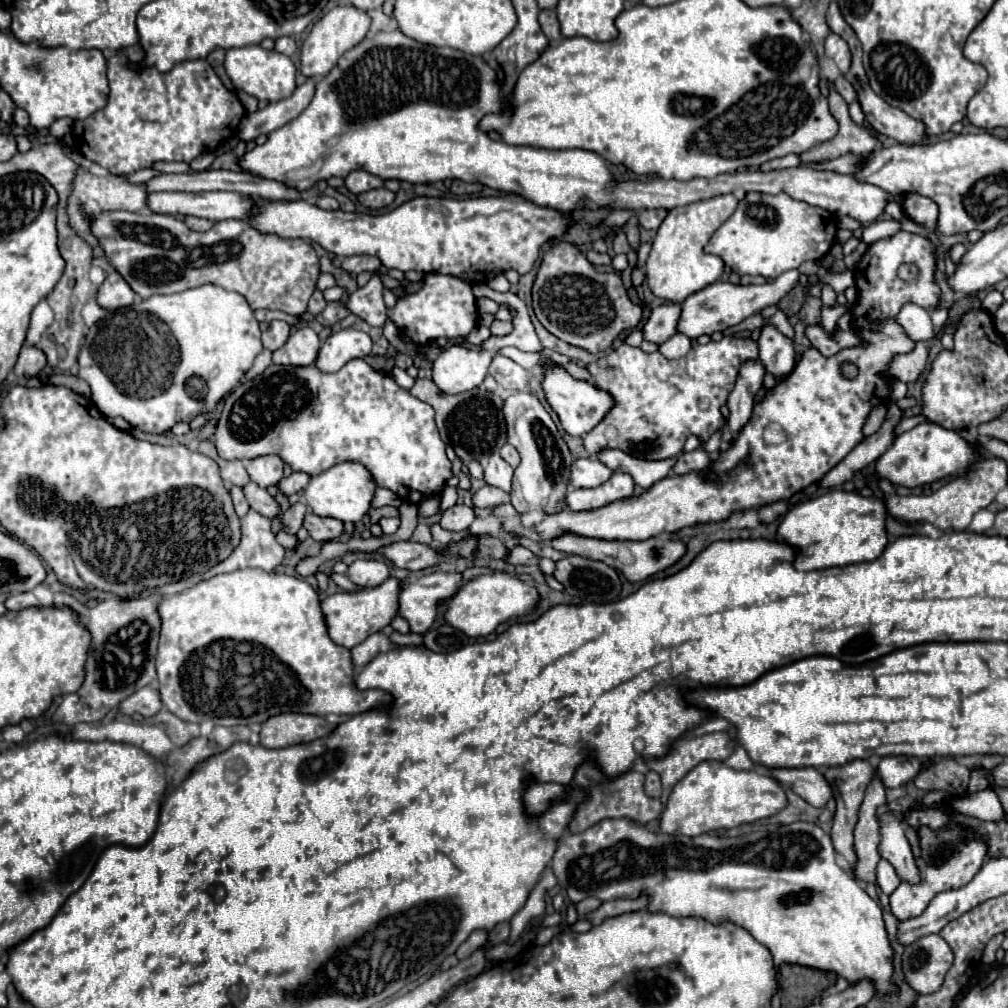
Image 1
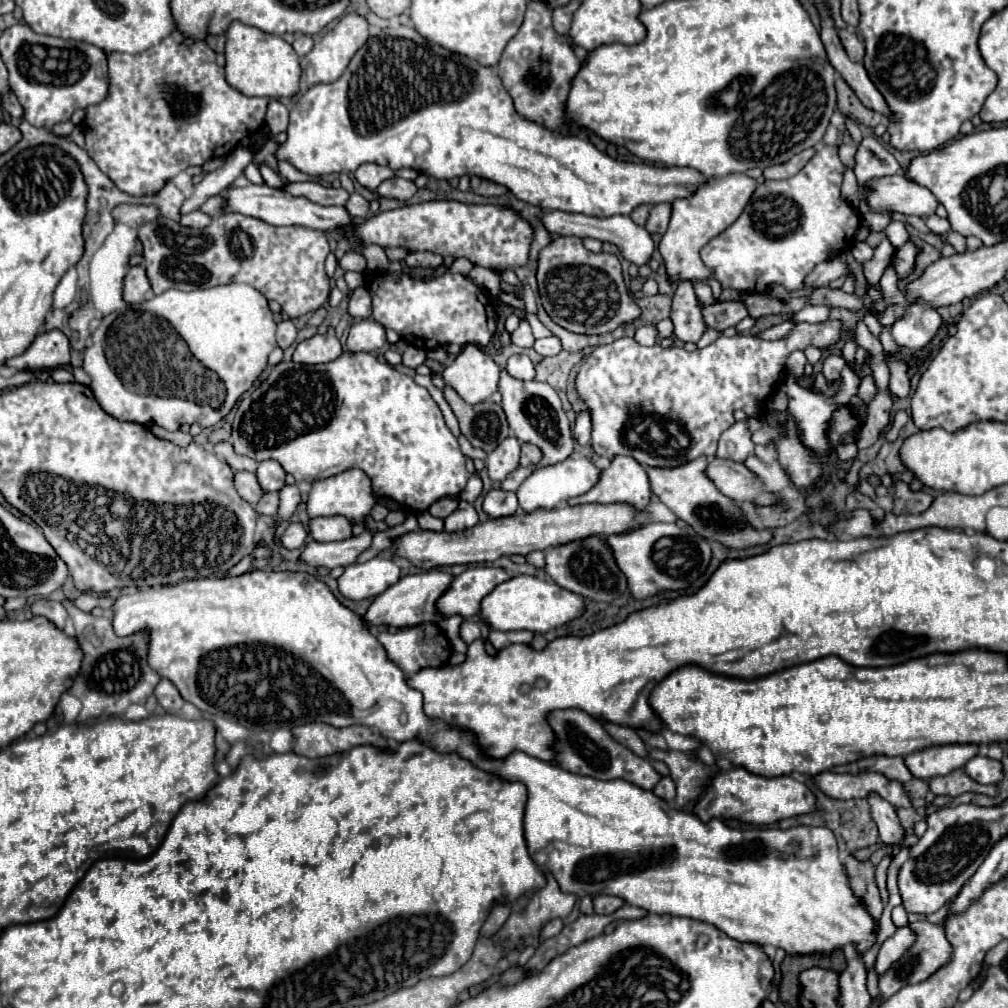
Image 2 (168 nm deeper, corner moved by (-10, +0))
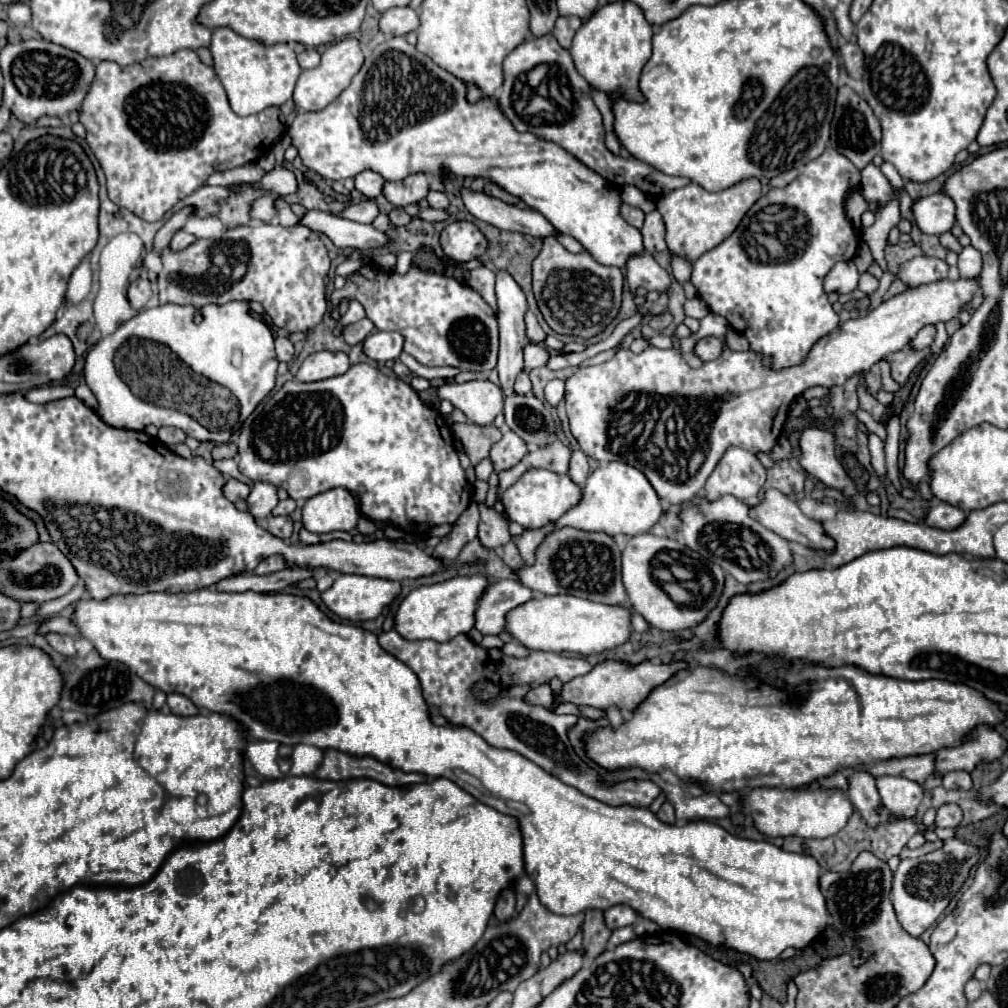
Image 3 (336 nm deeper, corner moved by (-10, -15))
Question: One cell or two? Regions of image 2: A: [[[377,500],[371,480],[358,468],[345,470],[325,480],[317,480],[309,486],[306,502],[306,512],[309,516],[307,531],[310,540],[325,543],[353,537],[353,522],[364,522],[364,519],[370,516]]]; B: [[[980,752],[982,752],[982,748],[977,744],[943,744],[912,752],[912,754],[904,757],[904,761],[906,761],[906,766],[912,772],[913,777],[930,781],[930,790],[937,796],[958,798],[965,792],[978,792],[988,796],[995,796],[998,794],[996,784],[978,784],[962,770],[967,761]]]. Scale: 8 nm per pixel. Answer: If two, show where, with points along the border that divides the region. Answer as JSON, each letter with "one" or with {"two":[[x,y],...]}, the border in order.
{"A":{"two":[[309,519],[311,517],[339,514],[344,515],[352,522]]},"B":{"two":[[961,769],[953,769],[945,774],[935,775],[929,780]]}}

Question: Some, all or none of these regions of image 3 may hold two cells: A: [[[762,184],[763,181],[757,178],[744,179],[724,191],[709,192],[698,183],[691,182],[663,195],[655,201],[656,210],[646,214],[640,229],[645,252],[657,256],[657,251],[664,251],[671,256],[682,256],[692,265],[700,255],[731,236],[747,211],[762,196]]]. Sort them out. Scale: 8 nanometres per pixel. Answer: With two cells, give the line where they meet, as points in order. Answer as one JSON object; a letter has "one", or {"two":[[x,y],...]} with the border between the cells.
{"A":{"two":[[655,210],[662,216],[664,222],[667,252]]}}

